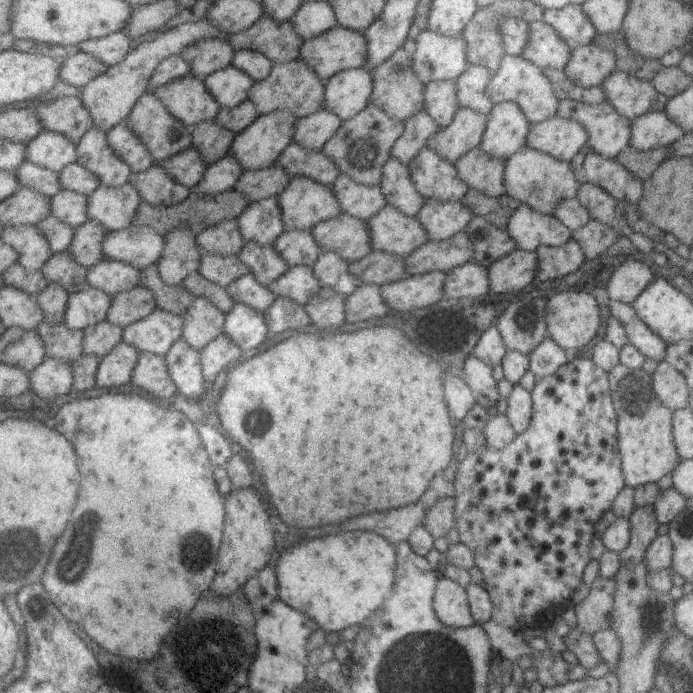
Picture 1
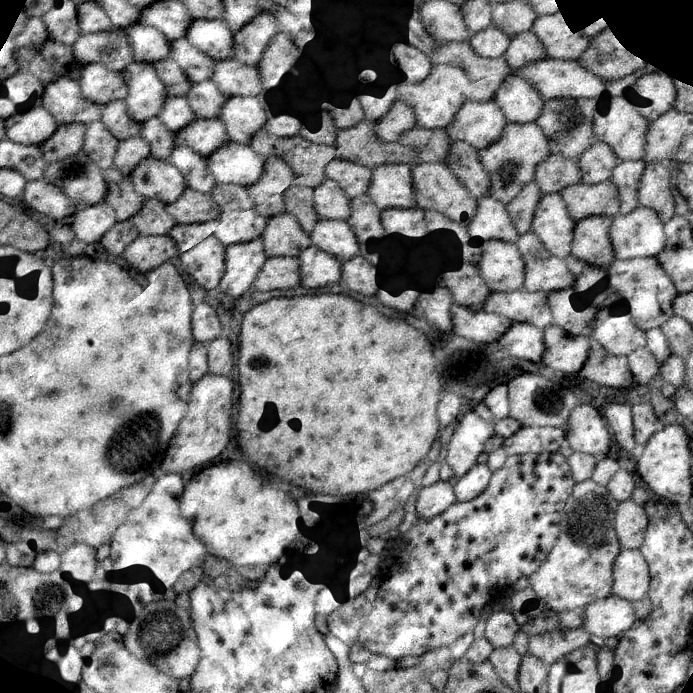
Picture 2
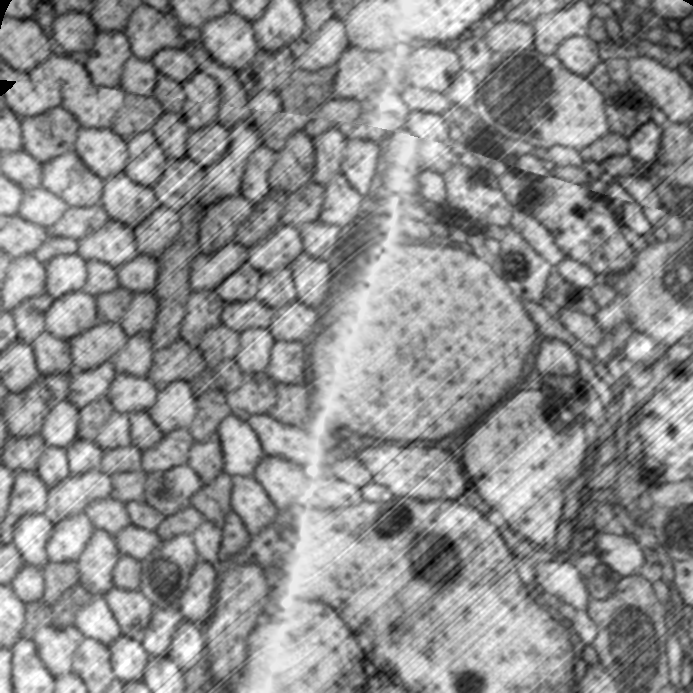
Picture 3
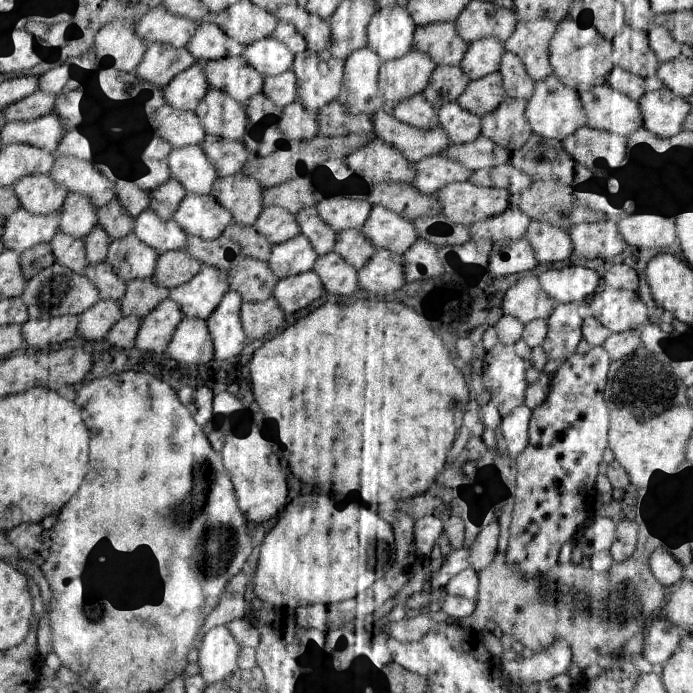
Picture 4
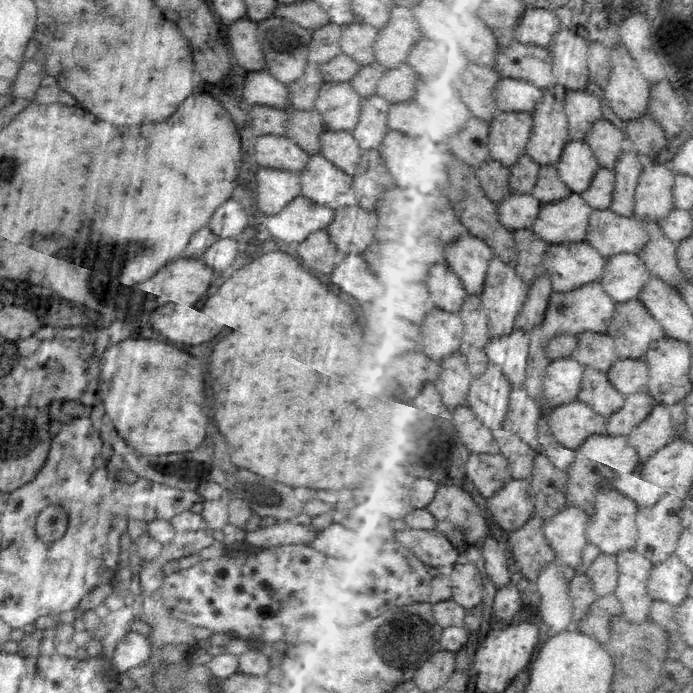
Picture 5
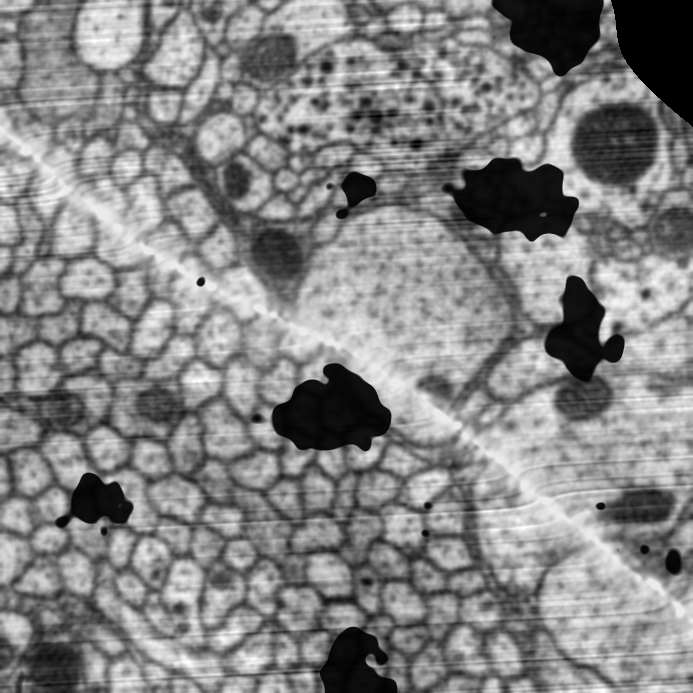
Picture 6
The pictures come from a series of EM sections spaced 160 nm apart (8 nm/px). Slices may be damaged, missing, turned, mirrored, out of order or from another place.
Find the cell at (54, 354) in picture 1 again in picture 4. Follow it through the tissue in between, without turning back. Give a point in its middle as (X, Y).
(112, 288)

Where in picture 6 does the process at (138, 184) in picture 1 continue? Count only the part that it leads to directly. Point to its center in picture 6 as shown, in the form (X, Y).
(265, 576)

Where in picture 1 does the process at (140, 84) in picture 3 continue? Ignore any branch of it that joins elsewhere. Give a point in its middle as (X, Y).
(440, 101)

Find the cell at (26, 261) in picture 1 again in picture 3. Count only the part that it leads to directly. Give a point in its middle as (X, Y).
(75, 492)

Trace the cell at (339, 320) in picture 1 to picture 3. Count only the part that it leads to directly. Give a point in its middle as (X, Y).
(311, 273)

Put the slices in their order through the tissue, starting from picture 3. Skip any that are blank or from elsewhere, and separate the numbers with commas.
3, 4, 5, 2, 6, 1

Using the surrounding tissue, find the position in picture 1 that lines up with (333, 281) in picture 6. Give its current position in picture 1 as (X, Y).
(402, 366)

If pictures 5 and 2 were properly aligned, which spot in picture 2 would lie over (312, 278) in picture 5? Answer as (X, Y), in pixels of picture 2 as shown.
(306, 297)

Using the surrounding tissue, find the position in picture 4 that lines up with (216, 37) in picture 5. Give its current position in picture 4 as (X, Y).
(19, 369)

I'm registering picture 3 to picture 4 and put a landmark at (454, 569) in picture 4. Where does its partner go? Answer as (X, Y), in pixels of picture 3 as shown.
(611, 352)

